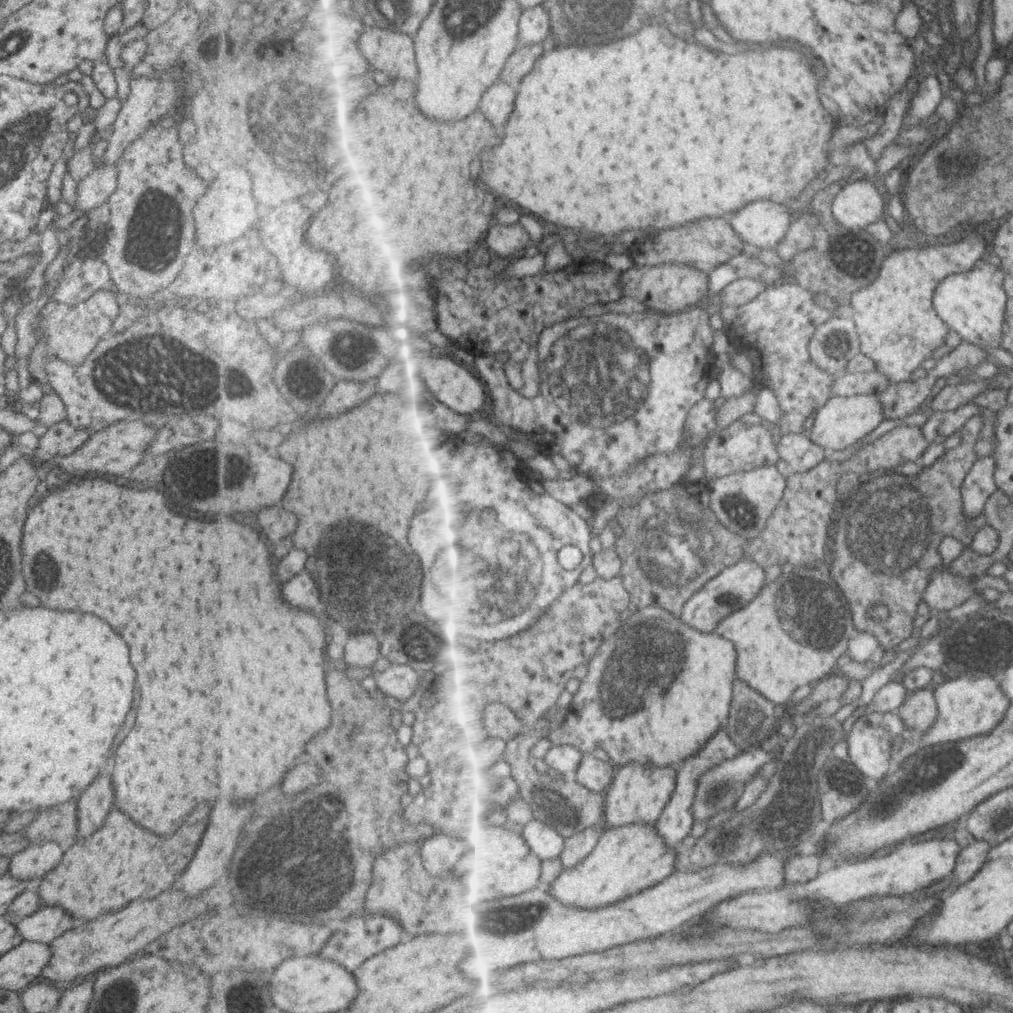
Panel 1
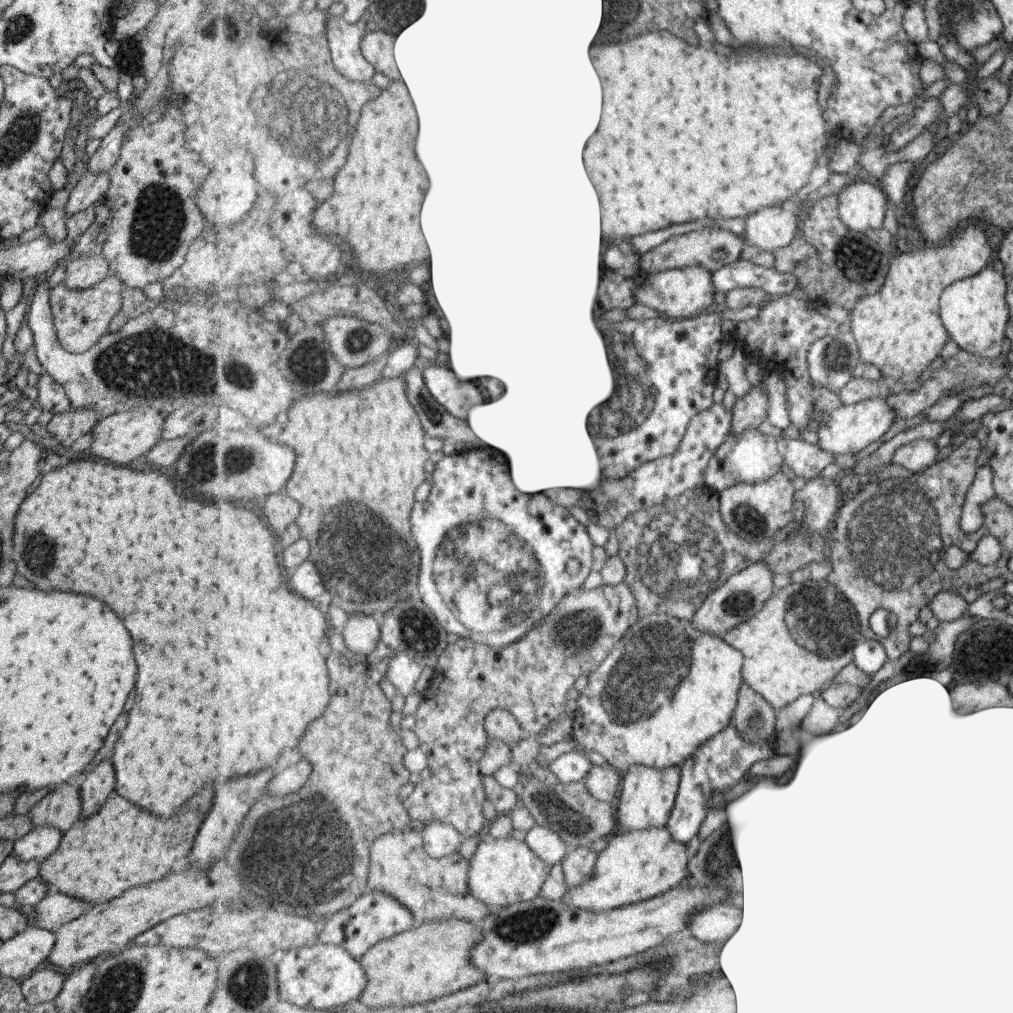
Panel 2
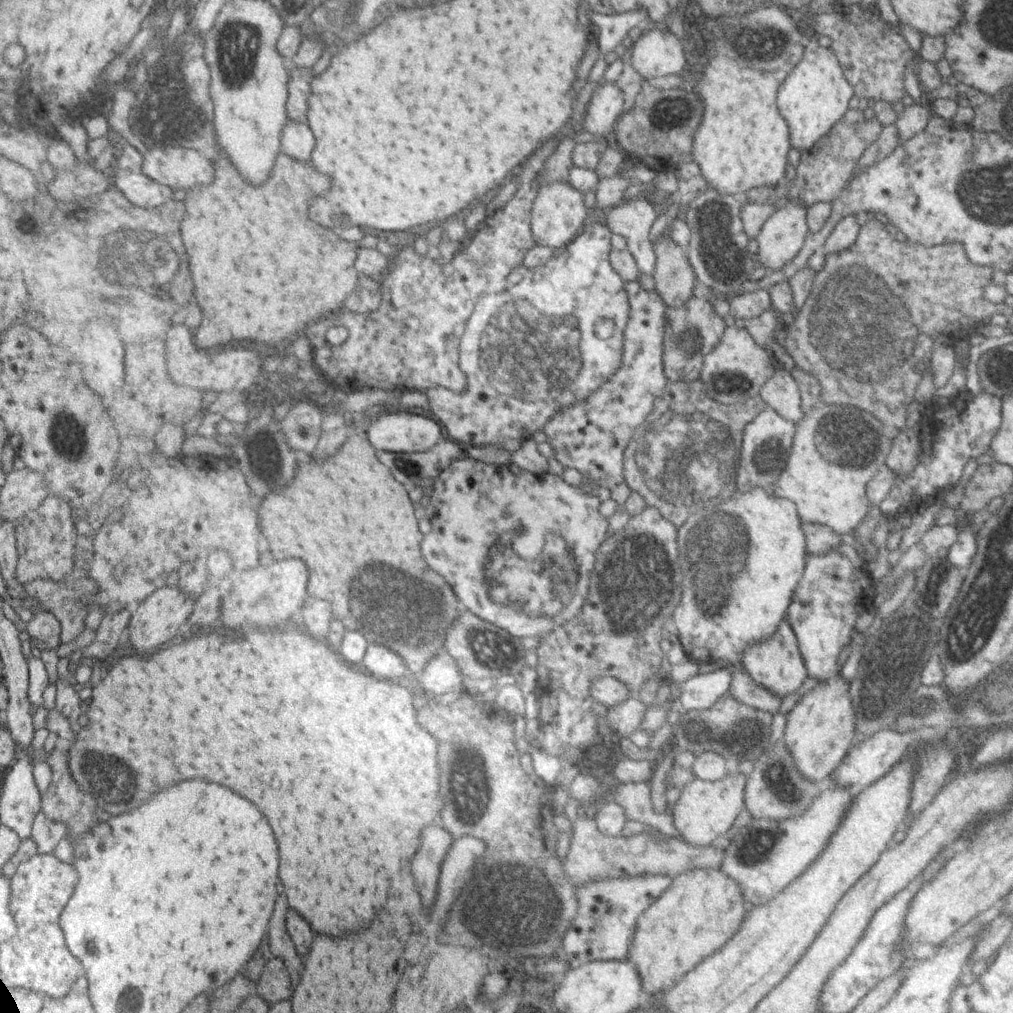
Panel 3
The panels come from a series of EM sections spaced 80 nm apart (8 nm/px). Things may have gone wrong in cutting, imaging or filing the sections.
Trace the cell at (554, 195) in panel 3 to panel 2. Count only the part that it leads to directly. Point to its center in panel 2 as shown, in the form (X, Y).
(681, 294)

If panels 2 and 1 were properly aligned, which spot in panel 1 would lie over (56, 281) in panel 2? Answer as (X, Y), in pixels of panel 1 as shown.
(58, 290)

